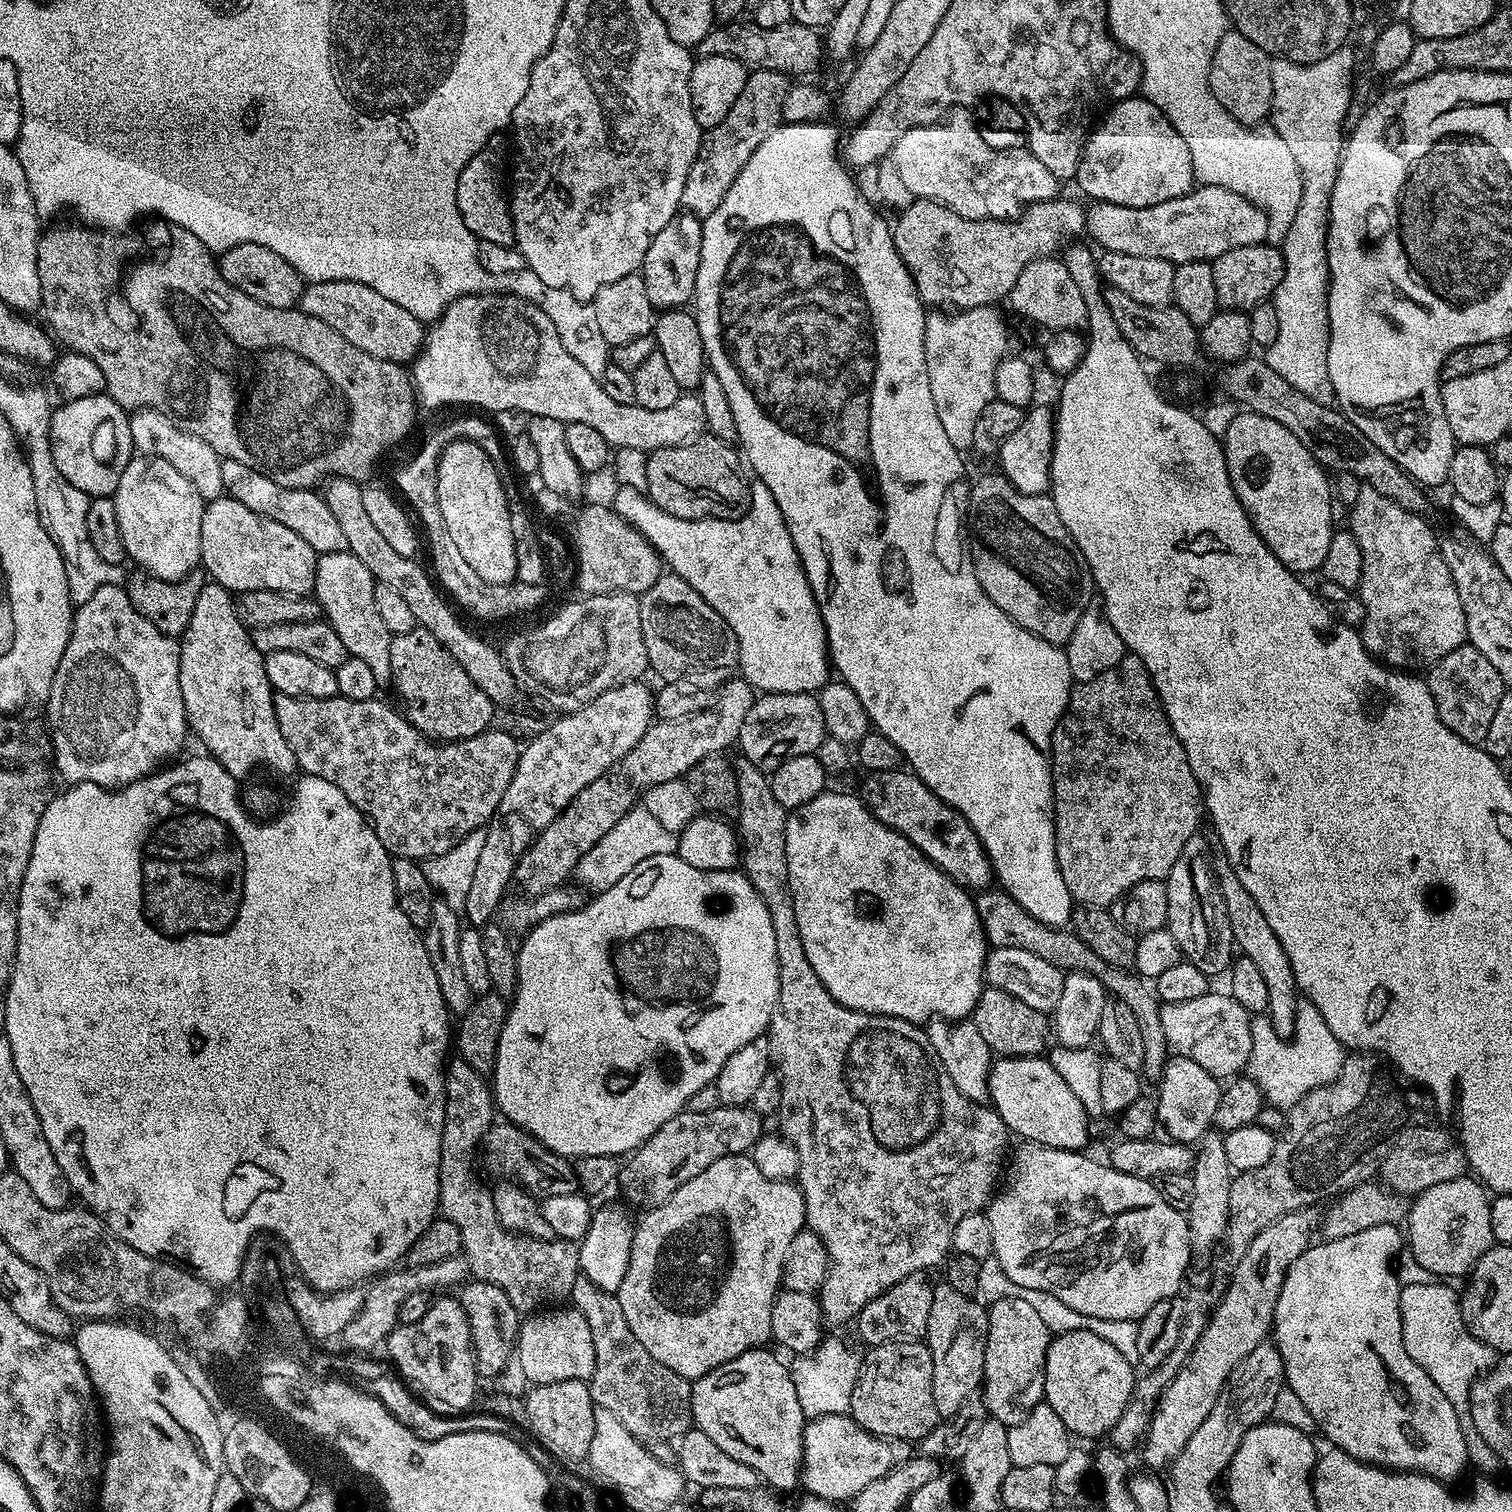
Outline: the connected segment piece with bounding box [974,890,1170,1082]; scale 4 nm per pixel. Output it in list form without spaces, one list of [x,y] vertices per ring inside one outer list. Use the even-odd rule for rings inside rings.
[[[980,890],[974,896],[978,918],[984,931],[984,939],[988,941],[989,945],[992,948],[1030,950],[1030,954],[1038,954],[1038,958],[1046,958],[1046,962],[1050,962],[1065,973],[1085,972],[1103,982],[1105,989],[1115,999],[1130,1006],[1130,1010],[1134,1010],[1134,1019],[1137,1020],[1138,1031],[1142,1034],[1143,1079],[1145,1081],[1152,1080],[1152,1082],[1159,1081],[1160,1077],[1164,1075],[1164,1067],[1168,1061],[1170,1049],[1166,1042],[1166,1034],[1162,1030],[1161,1001],[1155,991],[1149,985],[1147,988],[1144,985],[1147,983],[1135,971],[1115,968],[1102,962],[1102,958],[1098,958],[1098,954],[1094,954],[1094,950],[1090,950],[1090,946],[1086,946],[1086,942],[1079,940],[1075,932],[1064,928],[1052,928],[1048,924],[1038,922],[1038,918],[1026,914],[1026,910],[1022,910],[1022,906],[1018,906],[1018,902],[1014,902],[1014,898],[1010,898],[1007,892],[992,891]]]

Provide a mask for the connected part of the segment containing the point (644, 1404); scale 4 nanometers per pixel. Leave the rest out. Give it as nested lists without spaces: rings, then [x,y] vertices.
[[[578,1278],[572,1287],[571,1303],[581,1312],[594,1338],[594,1370],[590,1379],[592,1403],[610,1410],[618,1422],[641,1442],[672,1440],[693,1427],[692,1384],[683,1380],[658,1358],[650,1358],[646,1346],[634,1338],[618,1298]]]

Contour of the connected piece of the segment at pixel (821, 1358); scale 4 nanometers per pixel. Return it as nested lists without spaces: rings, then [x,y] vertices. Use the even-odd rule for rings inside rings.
[[[830,1336],[822,1340],[815,1351],[799,1355],[793,1360],[789,1372],[805,1417],[816,1419],[845,1415],[851,1411],[854,1386],[863,1364],[861,1353]]]

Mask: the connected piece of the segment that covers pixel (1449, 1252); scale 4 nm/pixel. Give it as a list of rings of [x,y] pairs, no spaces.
[[[1468,1174],[1450,1182],[1438,1182],[1438,1186],[1430,1186],[1430,1190],[1415,1197],[1407,1209],[1407,1251],[1412,1252],[1414,1258],[1418,1258],[1418,1262],[1437,1278],[1467,1277],[1478,1258],[1482,1258],[1482,1254],[1486,1254],[1494,1243],[1490,1230],[1491,1205],[1484,1185]]]

